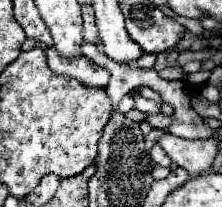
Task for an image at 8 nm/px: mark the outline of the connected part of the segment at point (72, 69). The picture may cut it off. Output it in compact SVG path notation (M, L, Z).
M49 48L47 50L47 62L49 62L49 68L53 72L77 78L83 86L107 86L109 78L111 78L107 70L103 70L101 66L97 66L95 62L91 62L85 56L67 62L57 54L57 50Z

